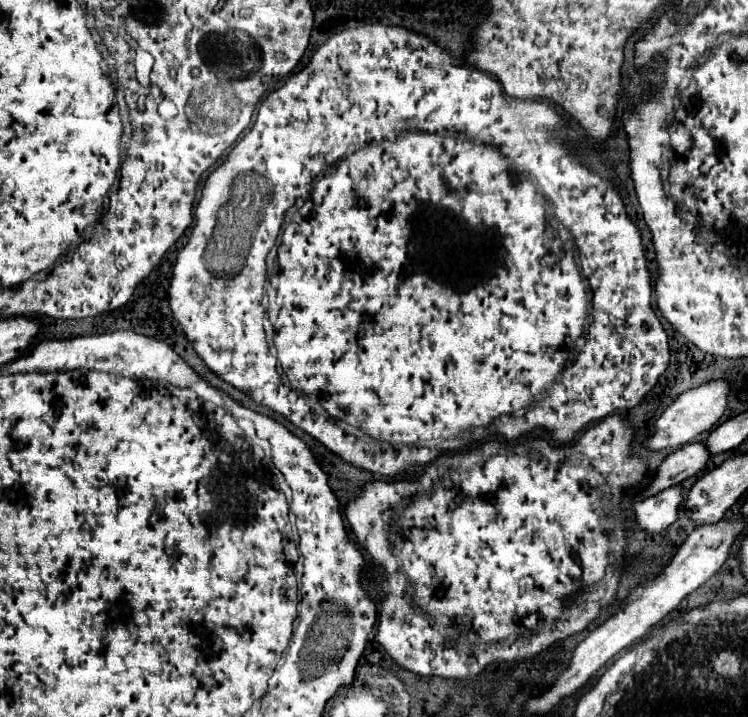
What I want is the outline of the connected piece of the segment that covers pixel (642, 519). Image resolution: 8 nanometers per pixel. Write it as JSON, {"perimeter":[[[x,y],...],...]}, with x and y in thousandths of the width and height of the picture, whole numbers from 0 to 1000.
{"perimeter":[[[897,678],[886,686],[878,686],[876,692],[868,692],[849,703],[852,728],[865,742],[881,745],[905,725],[910,703],[913,703],[910,678]]]}

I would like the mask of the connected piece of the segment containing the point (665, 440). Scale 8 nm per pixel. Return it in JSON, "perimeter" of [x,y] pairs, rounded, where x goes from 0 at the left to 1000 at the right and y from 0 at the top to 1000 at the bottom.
{"perimeter":[[[948,530],[932,541],[924,541],[913,547],[876,589],[870,597],[870,608],[862,614],[862,622],[870,628],[886,628],[886,625],[908,625],[918,616],[926,616],[937,605],[948,603],[961,583],[972,572],[972,552],[977,547],[977,533],[975,530]]]}

